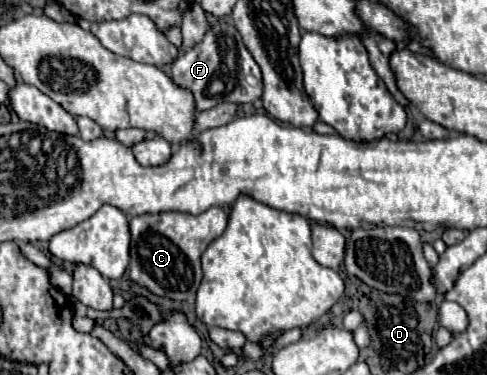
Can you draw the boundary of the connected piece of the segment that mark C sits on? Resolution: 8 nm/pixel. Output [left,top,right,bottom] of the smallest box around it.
[130,207,228,301]

